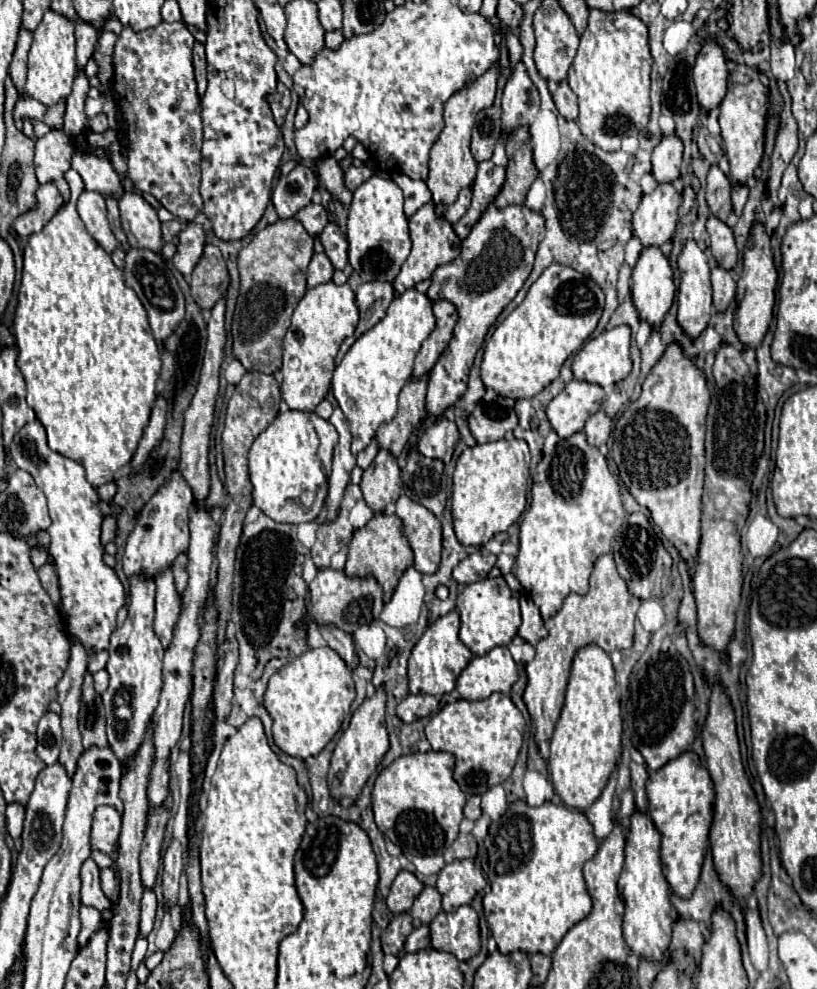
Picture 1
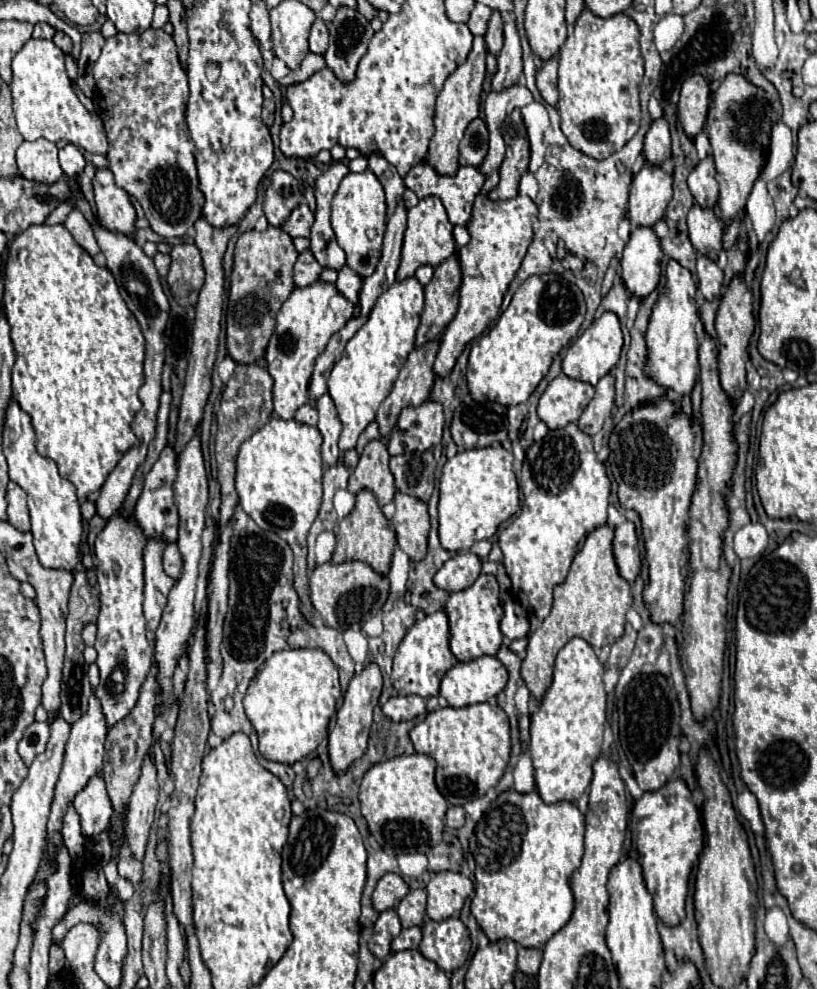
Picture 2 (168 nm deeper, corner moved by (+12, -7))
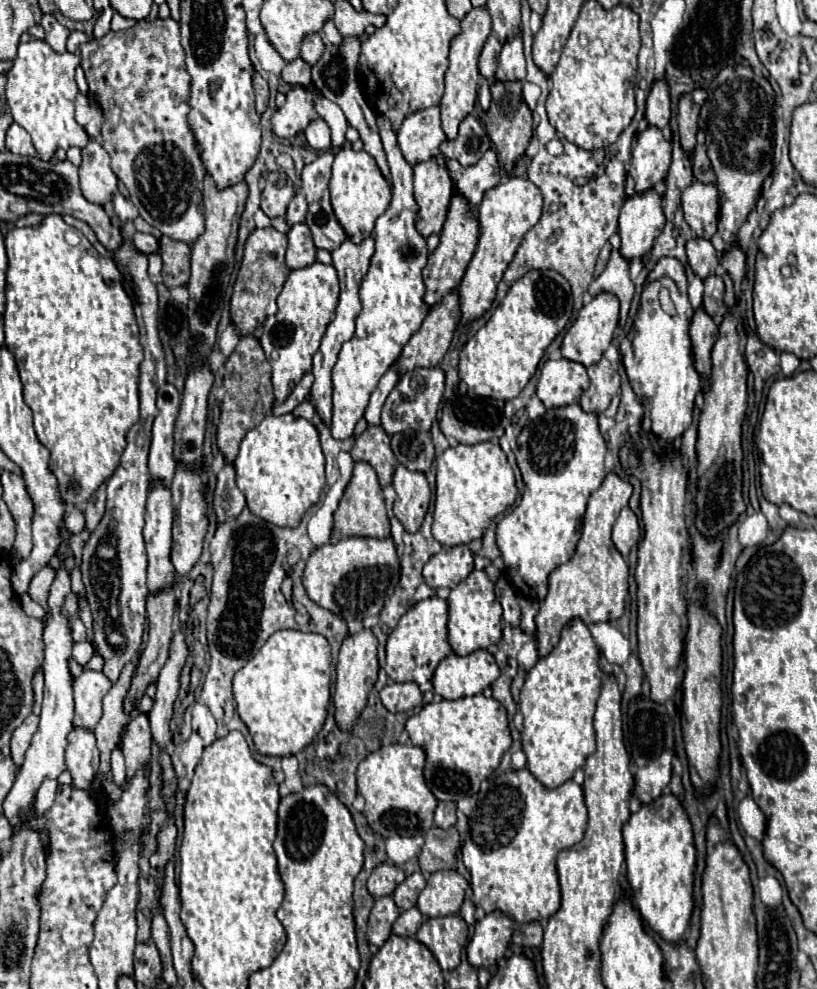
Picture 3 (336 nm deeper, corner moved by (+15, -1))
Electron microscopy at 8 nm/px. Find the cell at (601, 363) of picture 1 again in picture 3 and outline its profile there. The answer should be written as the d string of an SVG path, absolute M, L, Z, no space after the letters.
M612 292L596 294L588 304L580 308L578 318L566 330L564 340L562 340L562 356L574 362L580 362L584 366L596 364L602 358L604 350L610 346L616 324L618 324L618 298Z

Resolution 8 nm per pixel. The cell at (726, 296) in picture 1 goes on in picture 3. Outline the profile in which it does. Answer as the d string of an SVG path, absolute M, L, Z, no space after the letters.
M692 238L686 242L686 256L690 268L700 276L708 278L710 274L716 272L718 260L716 260L716 250L710 240L706 238Z

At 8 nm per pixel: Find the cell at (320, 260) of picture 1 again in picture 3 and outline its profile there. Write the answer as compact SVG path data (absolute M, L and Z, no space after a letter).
M304 222L290 226L288 230L288 248L286 248L286 266L290 270L304 268L316 262L316 246L312 234Z

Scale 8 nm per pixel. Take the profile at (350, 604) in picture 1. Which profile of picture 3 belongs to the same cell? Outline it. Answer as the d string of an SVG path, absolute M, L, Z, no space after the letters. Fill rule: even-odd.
M352 536L336 544L318 546L304 570L304 588L308 596L322 608L342 616L346 622L362 622L368 616L374 616L382 610L384 600L400 582L400 558L398 548L388 538L362 538ZM392 586L392 588L390 588Z

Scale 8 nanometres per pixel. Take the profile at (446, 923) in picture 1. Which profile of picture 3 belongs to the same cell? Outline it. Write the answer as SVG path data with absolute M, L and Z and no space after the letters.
M460 916L428 918L416 932L416 940L426 944L442 970L454 970L460 964L462 948L468 942L468 926Z

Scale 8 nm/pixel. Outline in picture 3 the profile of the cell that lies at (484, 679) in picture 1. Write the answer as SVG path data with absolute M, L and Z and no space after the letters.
M476 650L468 656L450 654L446 656L434 676L434 692L446 700L458 700L464 696L482 694L496 678L500 676L500 668L496 666L494 656L488 650Z

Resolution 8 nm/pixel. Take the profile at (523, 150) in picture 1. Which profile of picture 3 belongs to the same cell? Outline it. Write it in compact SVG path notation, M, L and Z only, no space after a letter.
M494 80L490 84L490 92L492 92L492 104L490 104L490 112L484 116L484 126L486 126L488 136L498 152L498 160L502 160L502 176L506 176L508 172L512 172L514 162L528 148L528 142L532 138L532 132L534 132L532 112L522 98L522 82Z

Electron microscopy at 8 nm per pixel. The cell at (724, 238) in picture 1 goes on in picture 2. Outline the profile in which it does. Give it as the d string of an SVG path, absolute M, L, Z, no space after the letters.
M695 204L687 216L687 224L695 250L709 260L717 260L719 250L723 250L723 228L715 220L713 210L705 210Z

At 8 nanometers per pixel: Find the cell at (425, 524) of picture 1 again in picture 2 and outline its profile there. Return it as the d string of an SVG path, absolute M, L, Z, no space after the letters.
M397 492L395 494L395 514L391 518L391 526L397 532L397 542L403 552L413 562L423 560L427 554L427 534L429 534L429 514L427 514L427 504Z

